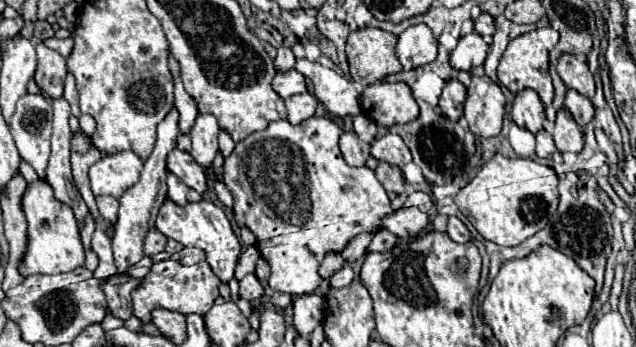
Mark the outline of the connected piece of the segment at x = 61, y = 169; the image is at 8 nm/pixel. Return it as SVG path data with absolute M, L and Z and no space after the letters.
M65 98L55 100L53 102L53 136L51 136L51 156L49 156L49 166L47 166L47 182L51 184L55 198L67 204L73 210L79 226L83 226L85 218L89 216L89 210L71 178L71 164L69 164L71 128L67 124L69 116L71 116L71 110L69 110L67 100Z

